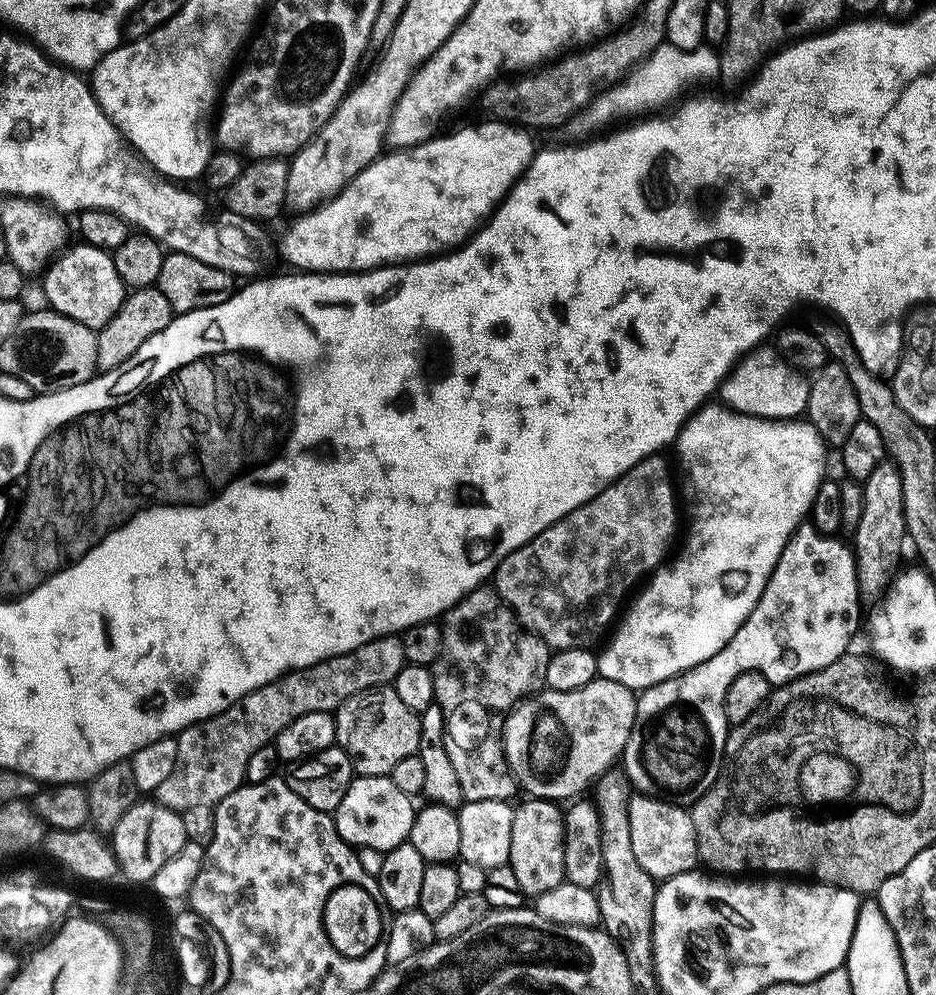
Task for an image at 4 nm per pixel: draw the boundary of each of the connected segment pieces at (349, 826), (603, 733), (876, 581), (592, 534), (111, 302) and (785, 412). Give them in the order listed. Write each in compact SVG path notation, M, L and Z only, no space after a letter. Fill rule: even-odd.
M391 775L356 776L350 782L342 802L336 807L336 829L345 842L357 849L373 848L385 853L407 841L410 826L417 814L412 804L413 797L402 794L402 790L394 786Z
M603 678L591 680L586 686L578 690L554 690L545 687L544 700L550 702L552 706L558 702L560 708L564 706L568 710L568 730L572 732L574 738L574 760L566 764L564 774L554 782L544 782L546 778L540 780L540 775L534 774L526 768L526 750L530 746L528 734L530 726L536 714L536 703L529 699L521 716L512 717L512 714L505 715L504 720L504 740L502 739L502 758L511 769L512 777L516 779L517 785L521 789L528 791L529 797L538 800L550 800L553 802L568 802L579 797L583 788L591 789L604 772L613 767L623 757L624 747L632 733L632 727L636 721L636 701L637 693L633 689L622 686L618 682L610 682Z
M884 459L870 474L864 485L864 509L862 518L854 530L856 544L856 577L860 583L860 591L865 597L877 596L889 583L892 566L900 556L900 547L906 543L906 533L903 518L903 480L900 477L900 467L891 459Z
M657 454L639 460L629 472L623 472L615 482L606 486L590 502L578 506L578 510L566 514L561 520L542 530L542 534L538 534L533 540L511 552L496 567L494 573L496 595L511 608L512 615L520 621L521 629L543 640L549 649L592 648L599 645L600 635L604 631L605 633L609 631L608 623L612 619L613 621L617 619L624 595L632 587L635 589L645 577L665 563L664 555L671 550L672 543L676 540L678 488L677 485L676 488L672 485L673 465L671 468L662 457L663 455ZM618 502L622 502L624 508L634 508L636 512L644 514L612 516L612 504Z
M76 242L69 252L63 252L47 265L48 273L44 276L44 296L52 303L49 304L51 311L61 312L93 330L105 328L122 306L126 295L111 255L83 242Z
M760 354L749 355L737 363L728 379L720 385L718 396L721 396L719 399L723 407L731 408L733 412L743 416L757 416L760 420L790 420L803 417L808 406L809 381L775 355L756 355Z

